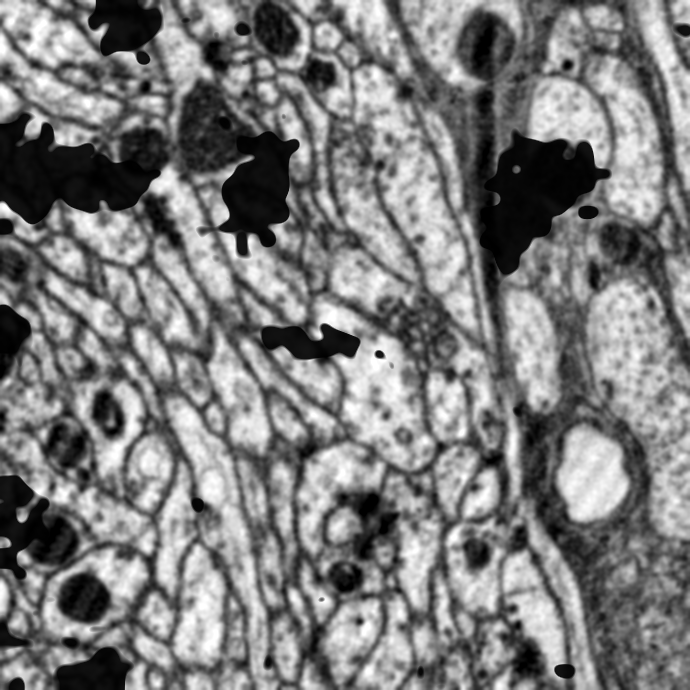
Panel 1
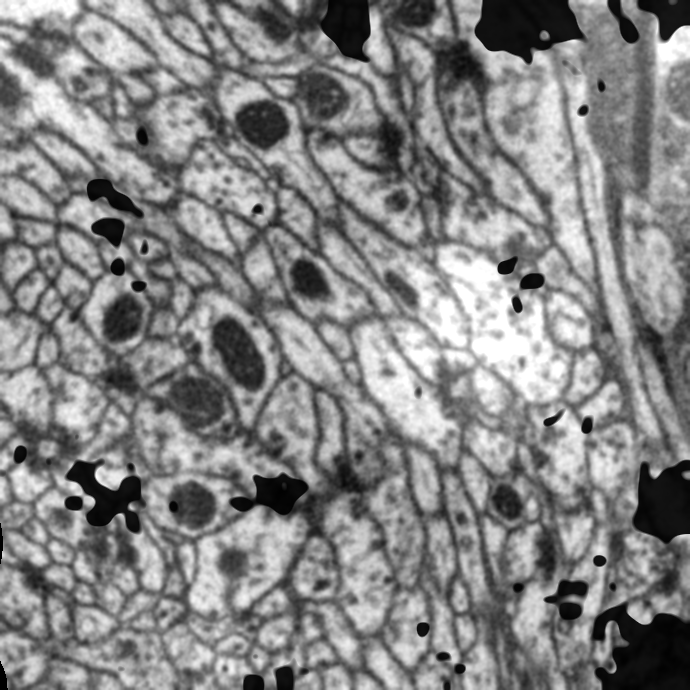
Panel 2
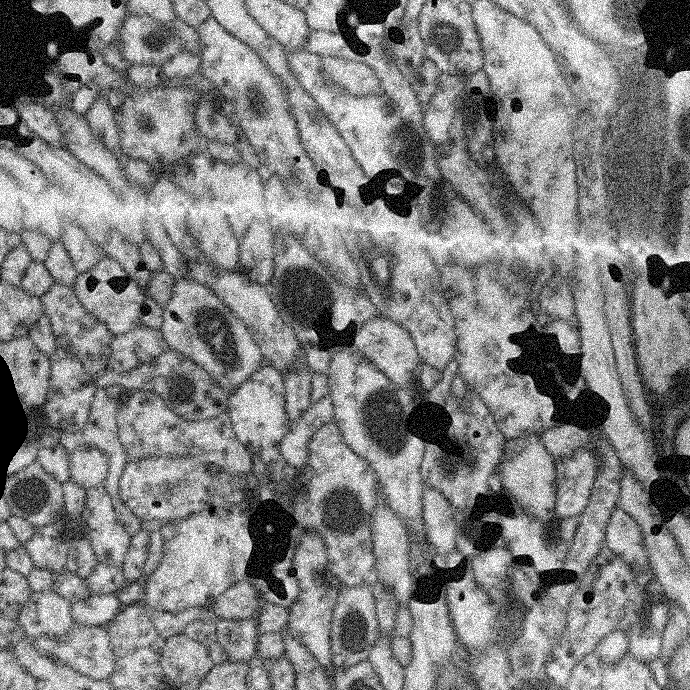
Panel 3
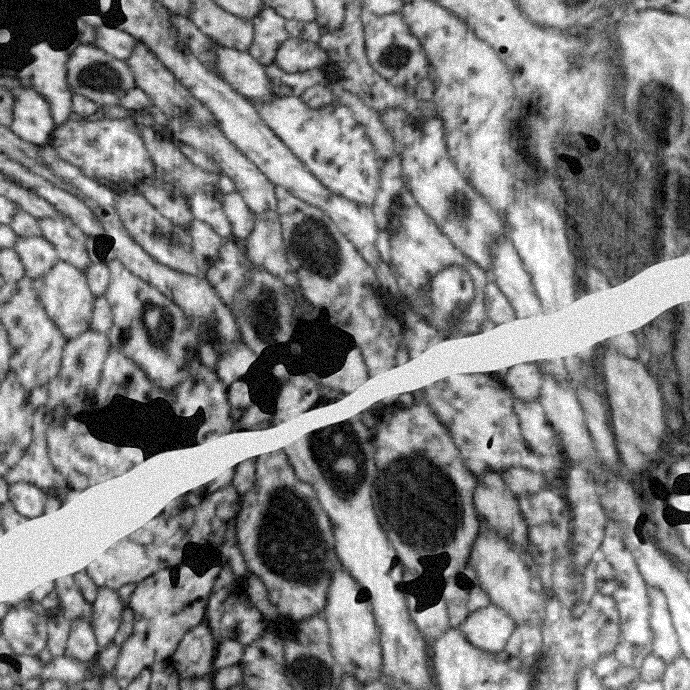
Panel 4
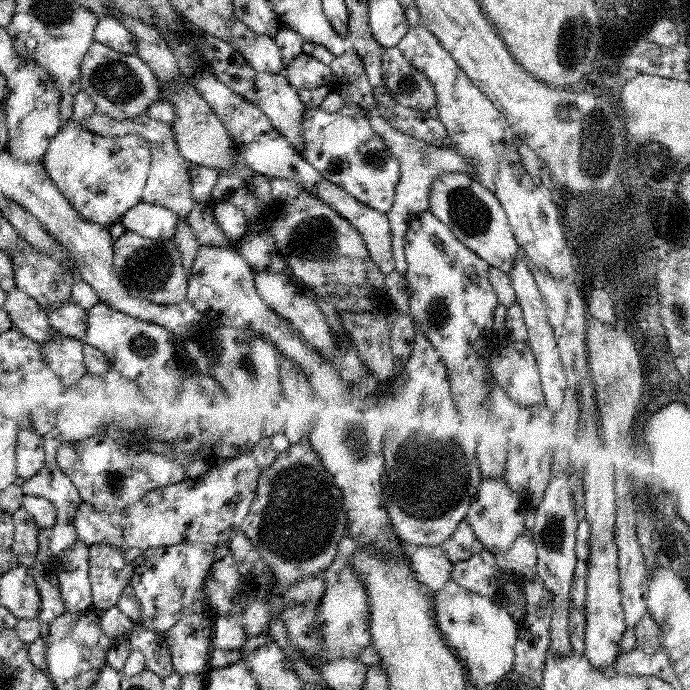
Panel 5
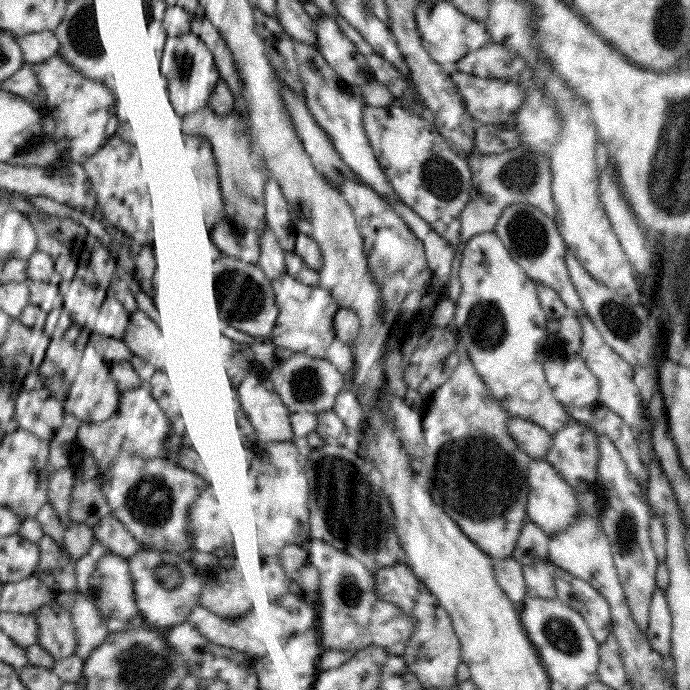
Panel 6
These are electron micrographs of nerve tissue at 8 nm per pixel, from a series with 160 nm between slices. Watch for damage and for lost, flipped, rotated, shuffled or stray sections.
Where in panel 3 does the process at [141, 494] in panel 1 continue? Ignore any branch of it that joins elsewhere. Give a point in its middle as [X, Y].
[257, 409]

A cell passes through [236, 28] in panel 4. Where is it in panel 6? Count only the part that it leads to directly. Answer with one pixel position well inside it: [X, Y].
[294, 20]

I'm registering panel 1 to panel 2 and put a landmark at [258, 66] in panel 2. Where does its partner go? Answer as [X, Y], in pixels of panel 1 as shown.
[147, 86]

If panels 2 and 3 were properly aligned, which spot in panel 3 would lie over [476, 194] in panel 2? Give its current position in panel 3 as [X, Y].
[469, 221]

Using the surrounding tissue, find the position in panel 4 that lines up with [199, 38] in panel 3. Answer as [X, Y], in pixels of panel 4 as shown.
[131, 75]

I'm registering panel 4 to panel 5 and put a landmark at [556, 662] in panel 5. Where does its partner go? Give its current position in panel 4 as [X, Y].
[582, 689]

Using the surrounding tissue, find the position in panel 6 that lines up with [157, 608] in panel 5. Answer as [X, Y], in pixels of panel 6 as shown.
[228, 628]

